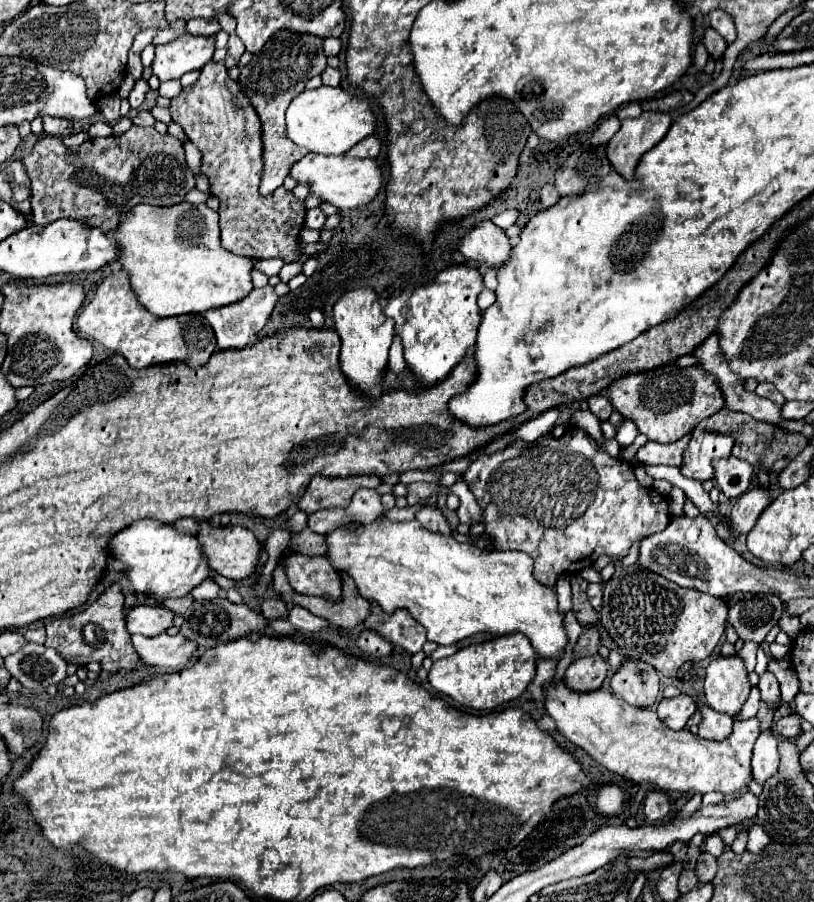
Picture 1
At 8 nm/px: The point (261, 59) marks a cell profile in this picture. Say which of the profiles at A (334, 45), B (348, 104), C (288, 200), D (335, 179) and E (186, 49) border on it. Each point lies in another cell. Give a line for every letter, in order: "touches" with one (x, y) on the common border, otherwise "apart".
A: touches (322, 49)
B: touches (285, 126)
C: touches (260, 142)
D: touches (295, 162)
E: apart

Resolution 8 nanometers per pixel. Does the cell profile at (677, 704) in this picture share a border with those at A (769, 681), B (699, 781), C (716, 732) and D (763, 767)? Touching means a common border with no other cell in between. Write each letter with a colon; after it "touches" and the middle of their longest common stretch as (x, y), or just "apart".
A: apart
B: touches (667, 725)
C: touches (695, 704)
D: apart

